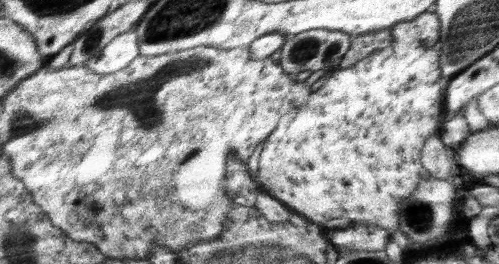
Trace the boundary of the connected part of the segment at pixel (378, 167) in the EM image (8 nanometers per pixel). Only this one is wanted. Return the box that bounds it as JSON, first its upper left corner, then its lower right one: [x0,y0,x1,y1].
[257,39,447,231]

